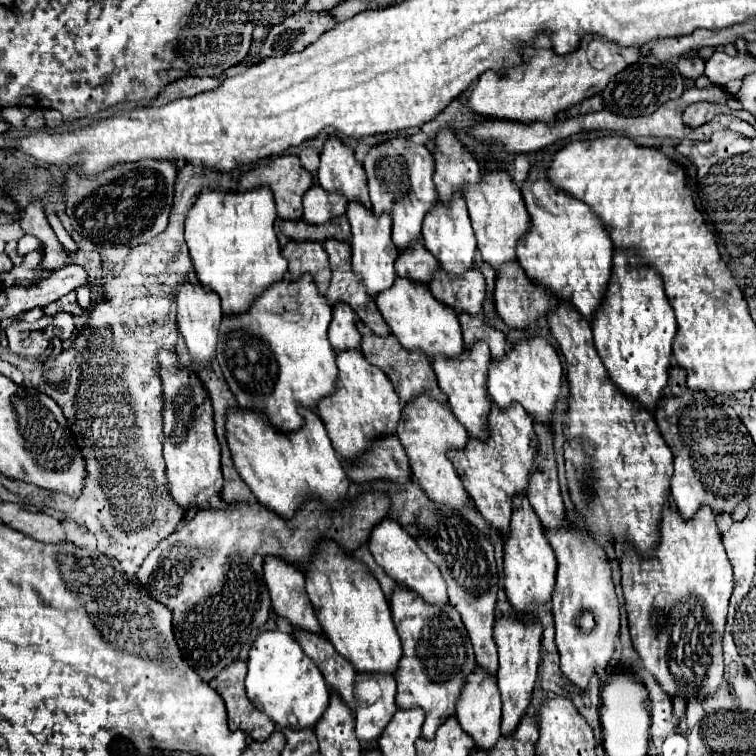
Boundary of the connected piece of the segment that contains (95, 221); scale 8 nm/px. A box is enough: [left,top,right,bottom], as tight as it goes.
[64,159,176,245]

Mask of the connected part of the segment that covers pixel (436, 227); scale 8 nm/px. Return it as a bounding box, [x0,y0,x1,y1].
[422,193,476,275]

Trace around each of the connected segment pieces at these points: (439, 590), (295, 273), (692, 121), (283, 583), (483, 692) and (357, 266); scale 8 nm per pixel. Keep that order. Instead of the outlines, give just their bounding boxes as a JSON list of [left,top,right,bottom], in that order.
[[368,517,448,605],[282,241,332,295],[684,103,728,127],[264,557,322,631],[456,665,502,749],[346,199,398,297]]

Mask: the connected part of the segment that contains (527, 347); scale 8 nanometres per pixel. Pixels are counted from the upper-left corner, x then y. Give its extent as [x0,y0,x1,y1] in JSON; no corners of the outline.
[488,337,562,421]

